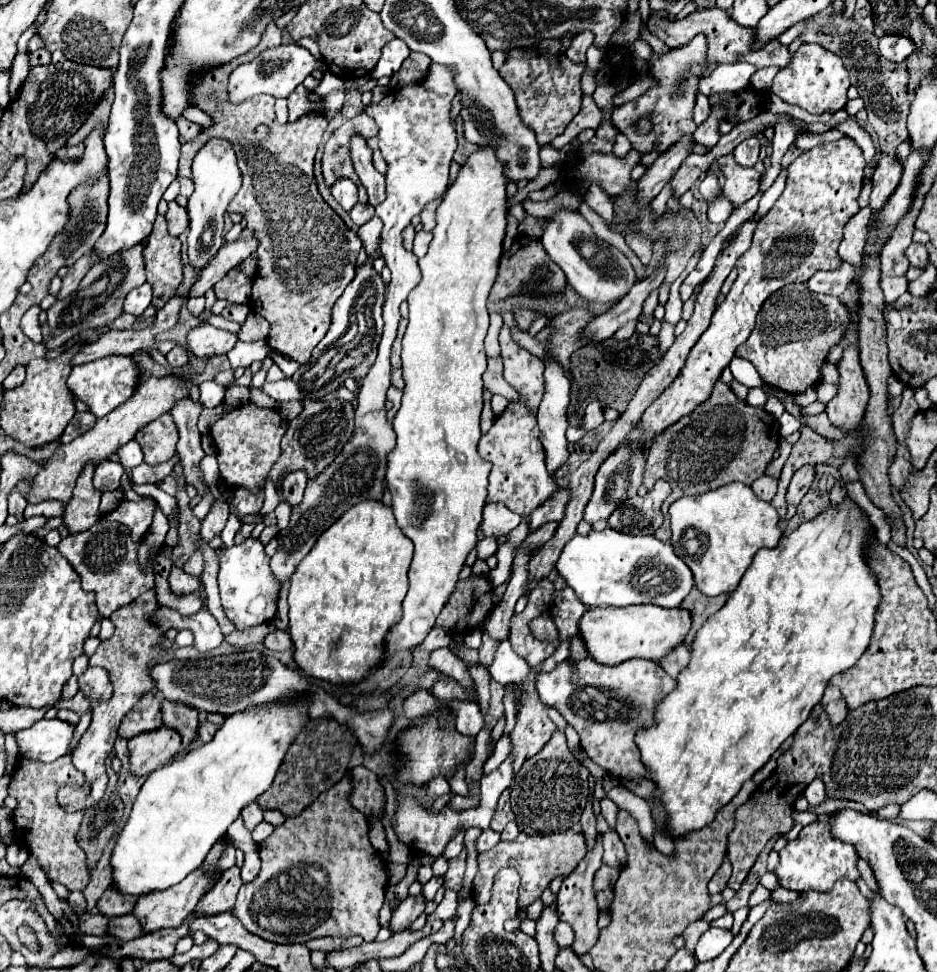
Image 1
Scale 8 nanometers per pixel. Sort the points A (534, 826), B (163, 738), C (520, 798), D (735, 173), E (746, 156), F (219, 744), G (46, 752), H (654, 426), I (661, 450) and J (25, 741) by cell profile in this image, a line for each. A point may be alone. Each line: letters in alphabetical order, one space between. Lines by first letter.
A C
B
D
E
F
G J
H
I

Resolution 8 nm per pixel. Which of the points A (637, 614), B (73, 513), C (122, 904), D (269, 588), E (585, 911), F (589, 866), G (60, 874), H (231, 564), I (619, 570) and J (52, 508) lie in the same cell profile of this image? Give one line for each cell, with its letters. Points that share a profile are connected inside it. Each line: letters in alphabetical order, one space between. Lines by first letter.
A
B
C
D H
E F
G
I
J

